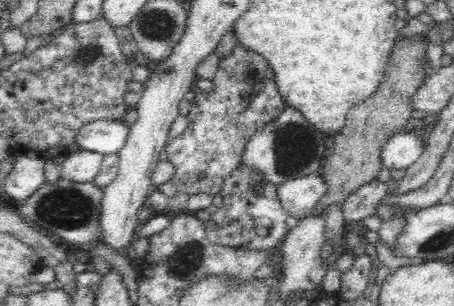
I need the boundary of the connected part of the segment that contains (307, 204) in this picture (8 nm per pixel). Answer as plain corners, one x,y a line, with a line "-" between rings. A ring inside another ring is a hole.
316,173
280,184
277,196
292,222
310,215
327,189
326,180
320,173

